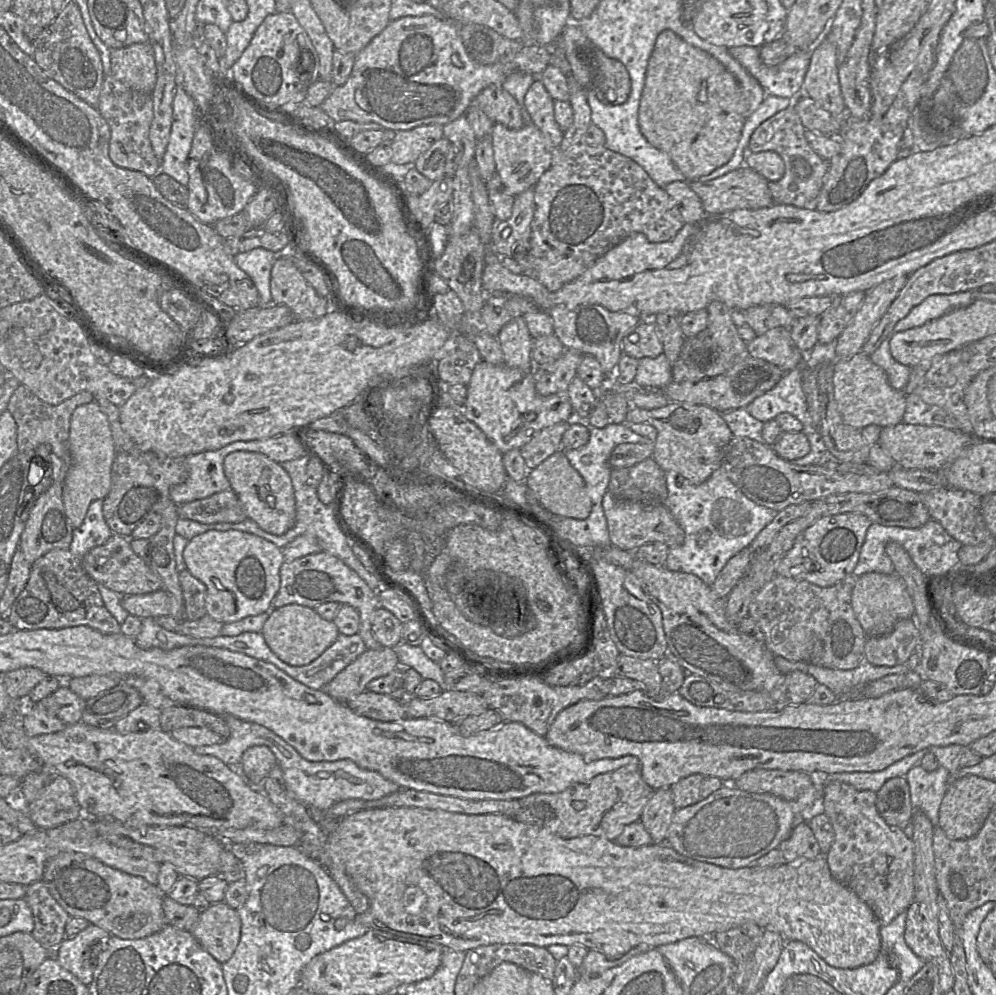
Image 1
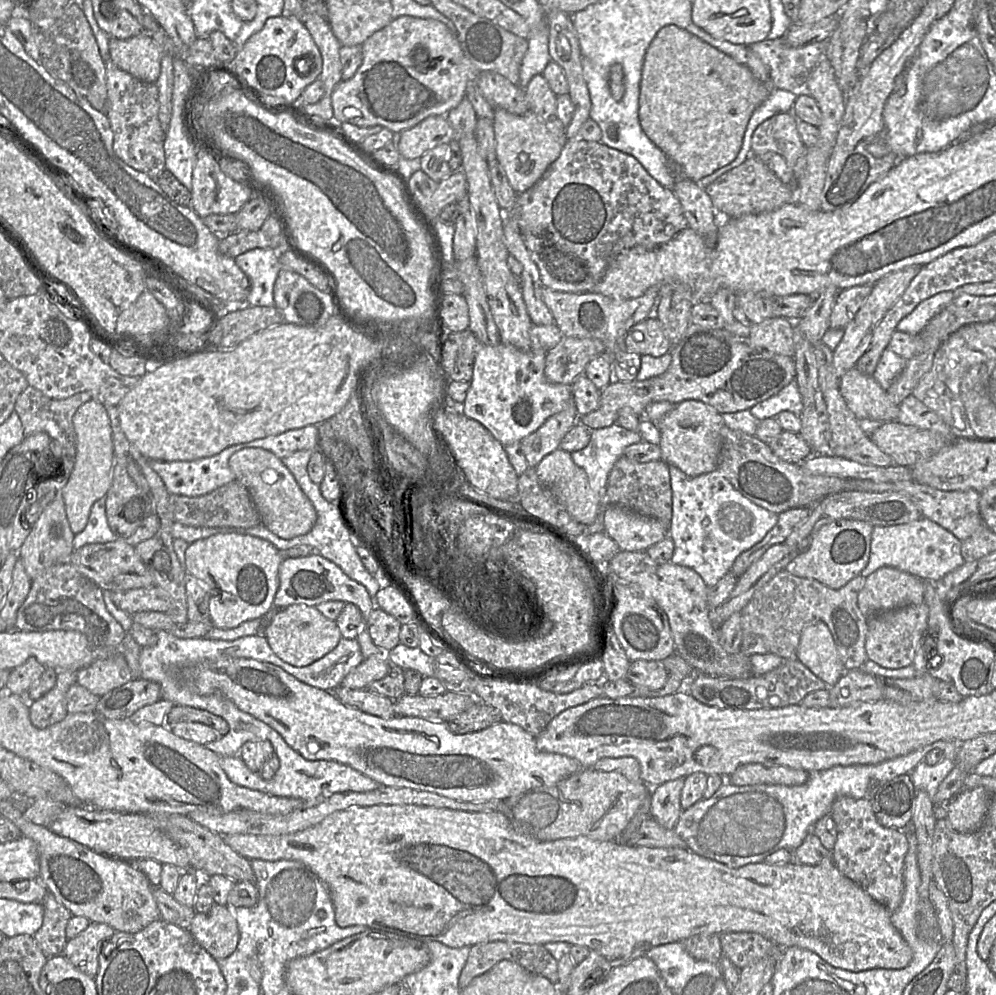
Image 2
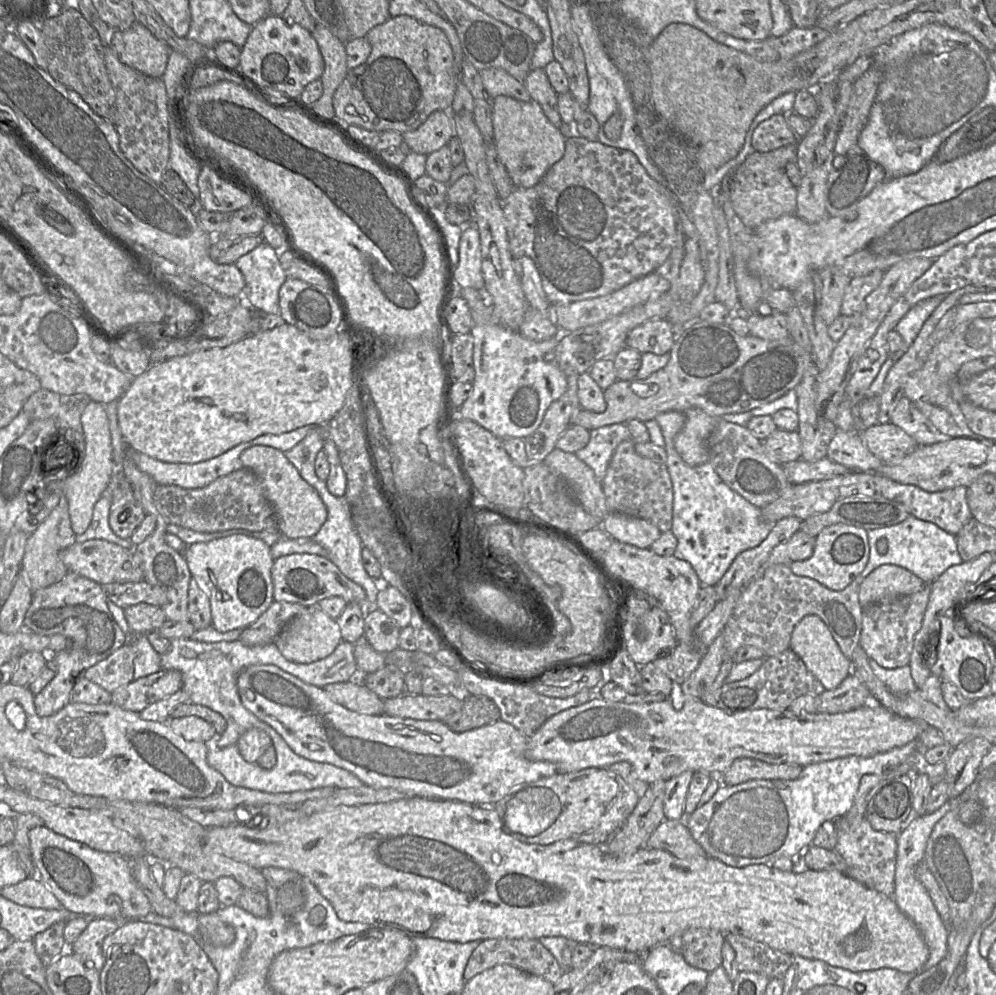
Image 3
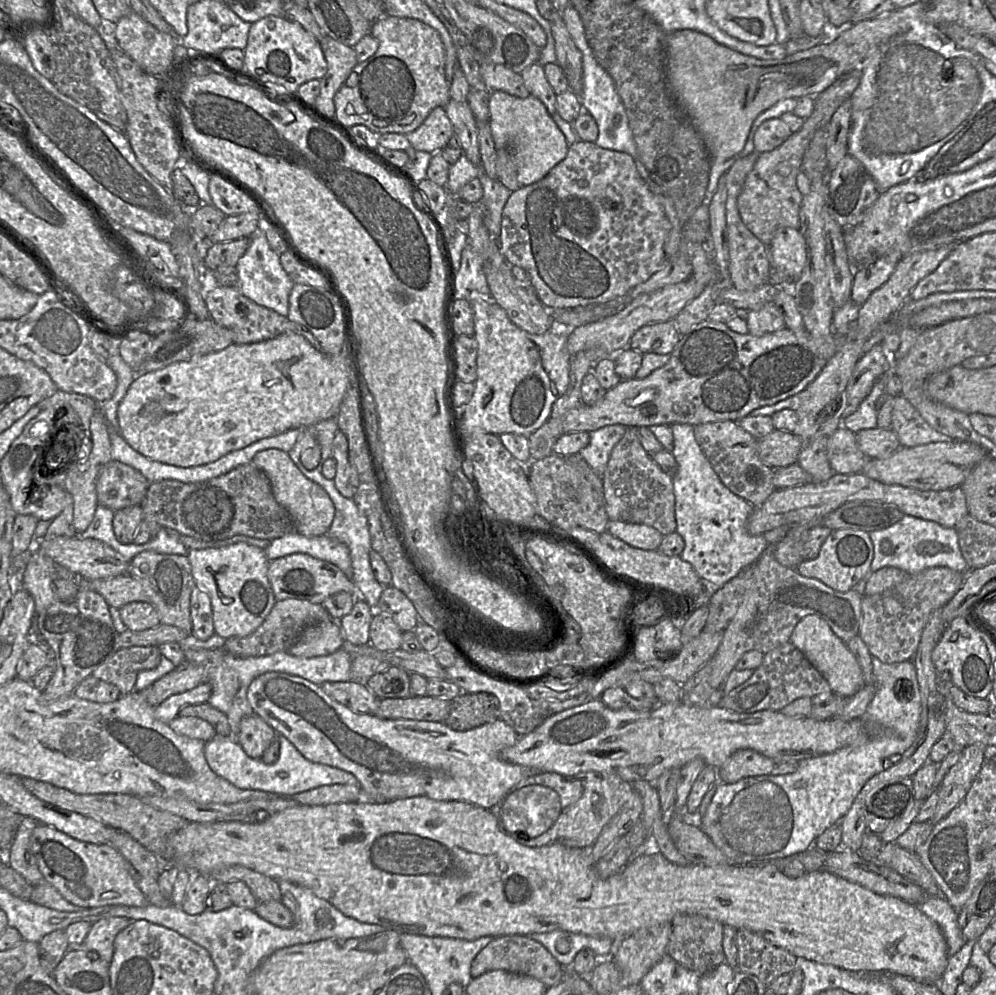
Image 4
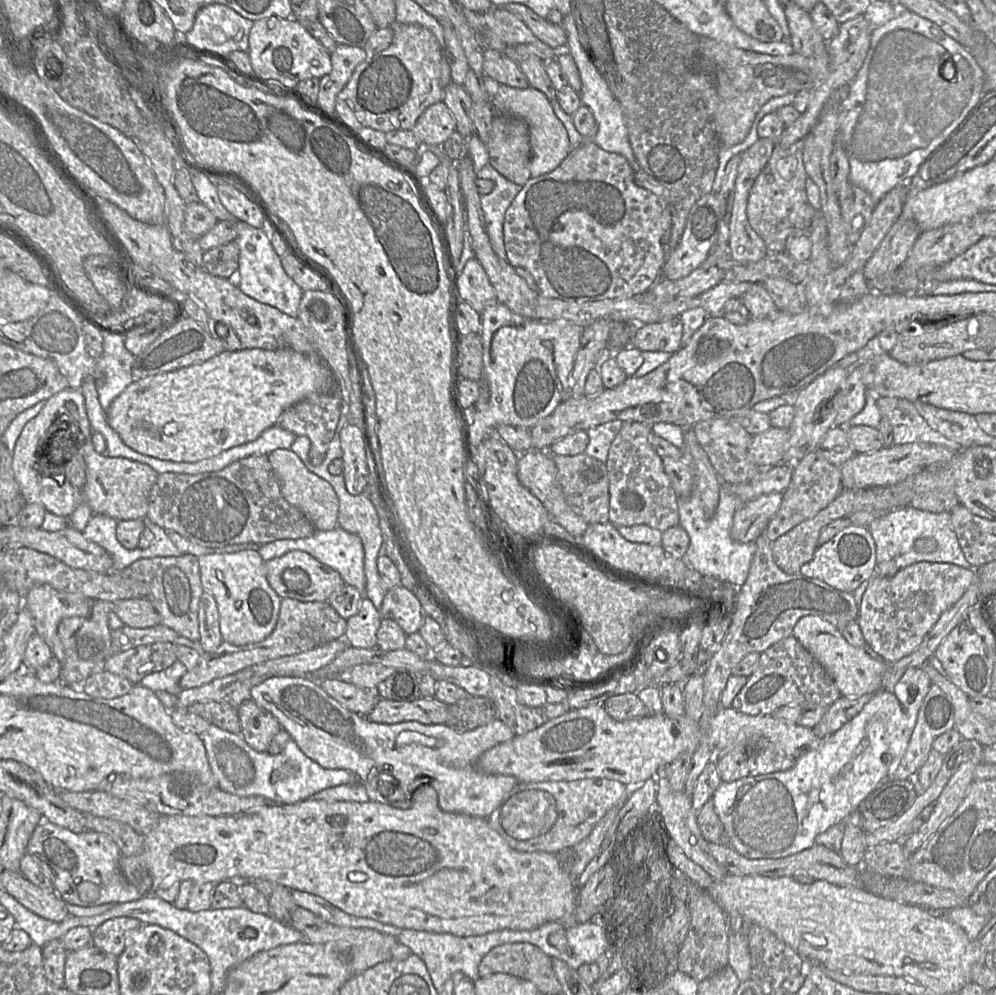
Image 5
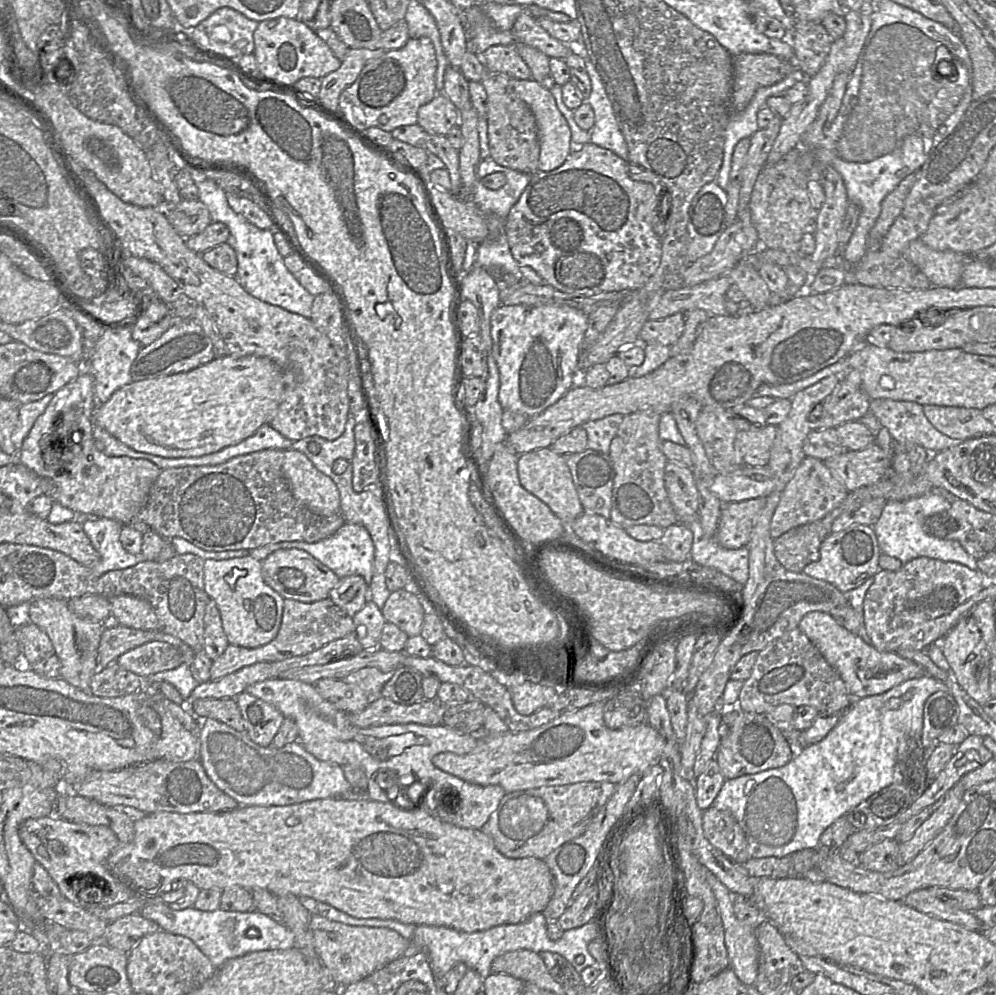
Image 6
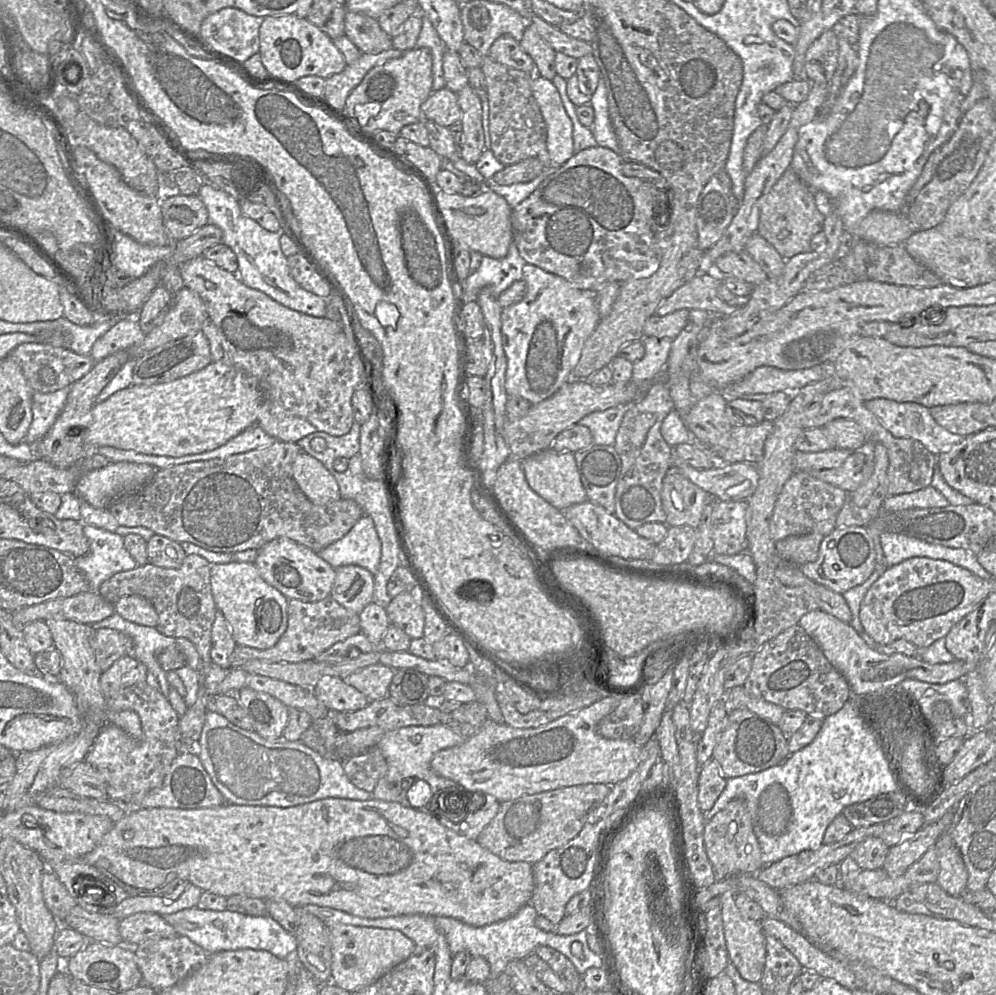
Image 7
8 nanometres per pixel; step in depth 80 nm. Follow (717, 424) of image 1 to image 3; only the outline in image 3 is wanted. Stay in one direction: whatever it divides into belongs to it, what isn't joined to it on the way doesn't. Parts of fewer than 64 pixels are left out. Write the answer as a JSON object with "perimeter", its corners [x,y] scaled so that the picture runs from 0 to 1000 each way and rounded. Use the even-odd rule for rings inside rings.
{"perimeter":[[[701,410],[691,411],[689,423],[677,441],[677,449],[685,462],[694,469],[712,463],[711,440],[720,421]]]}

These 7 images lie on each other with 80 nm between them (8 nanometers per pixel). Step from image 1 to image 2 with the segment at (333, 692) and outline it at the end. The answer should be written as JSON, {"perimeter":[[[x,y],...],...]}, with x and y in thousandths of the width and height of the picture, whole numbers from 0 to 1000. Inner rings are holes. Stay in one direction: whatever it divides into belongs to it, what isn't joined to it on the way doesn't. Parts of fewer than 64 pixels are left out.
{"perimeter":[[[389,656],[365,661],[346,679],[341,689],[350,692],[368,692],[373,685],[387,680],[393,669],[389,662]]]}

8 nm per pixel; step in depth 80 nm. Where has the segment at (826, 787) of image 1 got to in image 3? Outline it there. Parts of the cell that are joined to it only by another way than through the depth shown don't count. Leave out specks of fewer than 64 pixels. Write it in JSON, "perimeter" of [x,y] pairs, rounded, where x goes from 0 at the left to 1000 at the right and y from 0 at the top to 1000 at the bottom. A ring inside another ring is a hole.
{"perimeter":[[[860,818],[854,824],[850,824],[849,819],[835,824],[840,824],[840,848],[837,853],[849,865],[849,878],[874,893],[897,902],[902,838],[880,834],[868,821]]]}

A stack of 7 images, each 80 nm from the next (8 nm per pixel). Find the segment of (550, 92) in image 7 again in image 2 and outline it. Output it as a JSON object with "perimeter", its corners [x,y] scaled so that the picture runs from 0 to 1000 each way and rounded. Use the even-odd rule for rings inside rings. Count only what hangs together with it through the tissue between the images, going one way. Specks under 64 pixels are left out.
{"perimeter":[[[499,109],[496,111],[495,128],[498,160],[519,195],[532,190],[544,178],[549,169],[561,158],[566,146],[533,112],[526,116],[518,116]]]}

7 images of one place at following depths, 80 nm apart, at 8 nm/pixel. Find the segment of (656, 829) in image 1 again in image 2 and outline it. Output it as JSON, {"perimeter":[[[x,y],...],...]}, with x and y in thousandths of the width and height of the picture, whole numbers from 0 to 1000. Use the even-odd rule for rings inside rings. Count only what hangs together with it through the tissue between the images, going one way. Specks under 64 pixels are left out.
{"perimeter":[[[681,782],[654,792],[654,822],[669,833],[678,831],[685,816],[683,800],[686,789],[687,782]]]}

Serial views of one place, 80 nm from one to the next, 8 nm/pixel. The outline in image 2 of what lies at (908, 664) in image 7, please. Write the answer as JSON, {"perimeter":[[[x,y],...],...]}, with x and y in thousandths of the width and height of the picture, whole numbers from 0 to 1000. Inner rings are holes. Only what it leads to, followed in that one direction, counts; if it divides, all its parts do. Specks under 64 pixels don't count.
{"perimeter":[[[821,624],[810,628],[803,640],[800,661],[831,690],[835,690],[850,674],[840,655],[832,631]]]}

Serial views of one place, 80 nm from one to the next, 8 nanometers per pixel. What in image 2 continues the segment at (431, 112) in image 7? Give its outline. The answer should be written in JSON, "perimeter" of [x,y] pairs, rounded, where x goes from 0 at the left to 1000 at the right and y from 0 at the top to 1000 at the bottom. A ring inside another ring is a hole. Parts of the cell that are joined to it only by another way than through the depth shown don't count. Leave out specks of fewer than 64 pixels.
{"perimeter":[[[432,117],[401,135],[399,150],[403,159],[423,159],[443,144],[451,144],[453,130],[448,117]]]}

